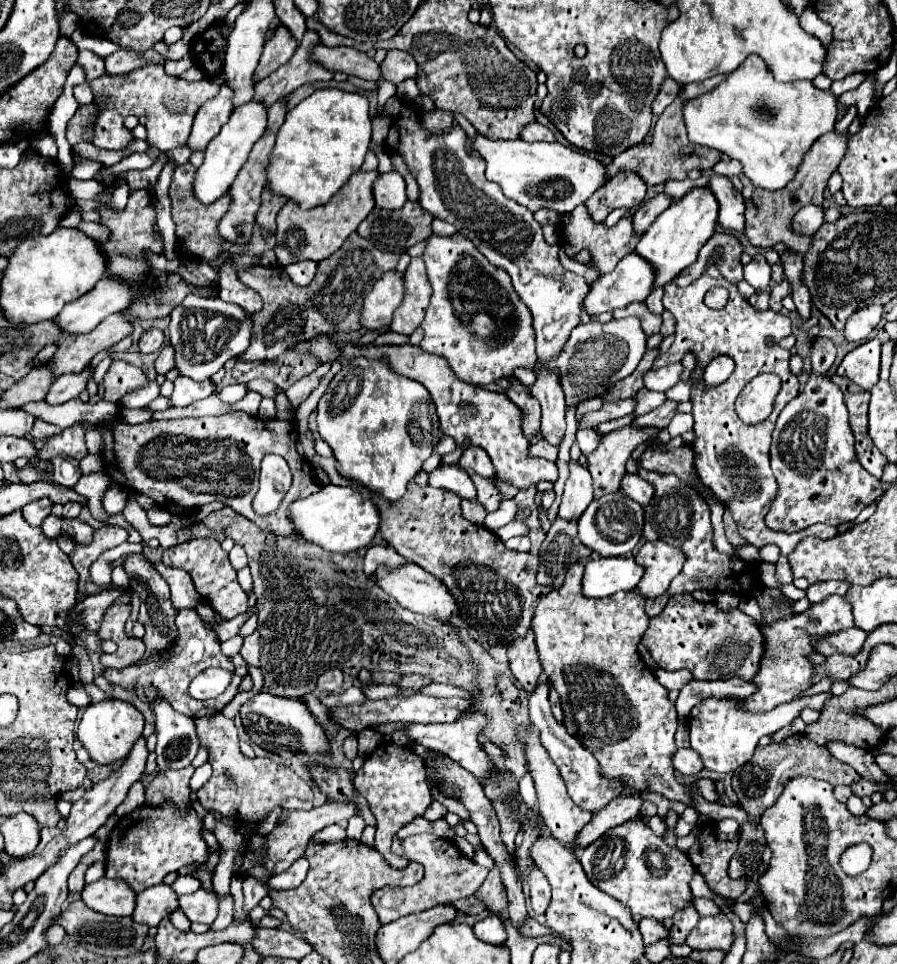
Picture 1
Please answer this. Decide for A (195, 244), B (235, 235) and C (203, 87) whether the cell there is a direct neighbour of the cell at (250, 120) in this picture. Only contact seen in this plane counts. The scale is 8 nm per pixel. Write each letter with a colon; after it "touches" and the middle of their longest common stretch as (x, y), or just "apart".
A: touches (196, 196)
B: touches (252, 148)
C: apart

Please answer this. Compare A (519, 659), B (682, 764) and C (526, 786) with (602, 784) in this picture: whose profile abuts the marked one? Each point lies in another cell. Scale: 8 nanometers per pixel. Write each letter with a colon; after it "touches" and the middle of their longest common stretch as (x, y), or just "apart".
A: touches (535, 687)
B: apart
C: apart

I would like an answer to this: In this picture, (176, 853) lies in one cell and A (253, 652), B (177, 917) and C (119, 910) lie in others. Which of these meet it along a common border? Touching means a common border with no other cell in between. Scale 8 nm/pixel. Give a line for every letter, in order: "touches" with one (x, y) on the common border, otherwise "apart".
A: apart
B: apart
C: touches (123, 880)

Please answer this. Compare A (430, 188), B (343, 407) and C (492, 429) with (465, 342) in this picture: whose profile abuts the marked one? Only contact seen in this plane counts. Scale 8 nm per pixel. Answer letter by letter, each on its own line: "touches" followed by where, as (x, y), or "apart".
A: touches (513, 288)
B: apart
C: touches (449, 366)

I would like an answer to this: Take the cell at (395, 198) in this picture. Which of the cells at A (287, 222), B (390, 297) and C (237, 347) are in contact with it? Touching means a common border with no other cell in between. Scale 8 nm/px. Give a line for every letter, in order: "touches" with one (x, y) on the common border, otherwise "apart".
A: touches (372, 189)
B: apart
C: apart

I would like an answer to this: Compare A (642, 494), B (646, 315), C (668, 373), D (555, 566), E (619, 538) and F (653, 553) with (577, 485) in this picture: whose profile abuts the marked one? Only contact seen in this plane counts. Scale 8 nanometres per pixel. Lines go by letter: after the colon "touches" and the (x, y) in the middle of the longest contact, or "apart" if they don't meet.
A: apart
B: apart
C: apart
D: touches (567, 520)
E: touches (585, 509)
F: apart

